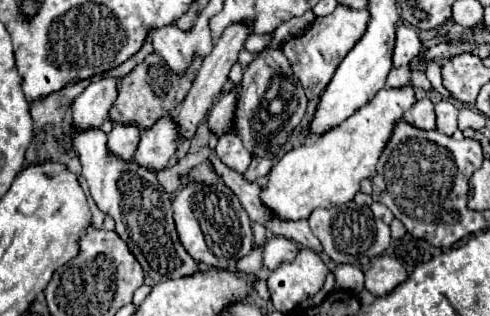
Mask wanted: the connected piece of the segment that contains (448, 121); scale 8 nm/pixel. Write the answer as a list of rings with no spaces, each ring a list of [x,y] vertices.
[[[441,100],[435,104],[437,112],[437,130],[451,136],[457,130],[457,106],[453,106],[449,100]]]

